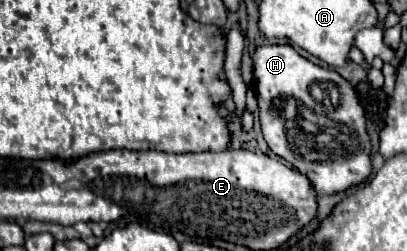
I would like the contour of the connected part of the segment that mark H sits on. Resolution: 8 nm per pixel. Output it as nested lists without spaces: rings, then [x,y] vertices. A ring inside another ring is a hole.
[[[292,45],[258,47],[254,53],[254,77],[266,143],[278,157],[286,159],[288,163],[292,163],[292,167],[304,173],[314,183],[318,195],[342,193],[354,185],[368,181],[372,173],[372,143],[366,131],[366,115],[360,105],[360,97],[350,81],[346,81],[332,69],[314,65],[312,61],[302,57]],[[288,97],[302,101],[316,115],[332,121],[334,125],[324,125],[326,129],[320,129],[320,133],[316,135],[306,135],[298,129],[298,137],[290,137],[280,115],[284,109],[282,101]]]

